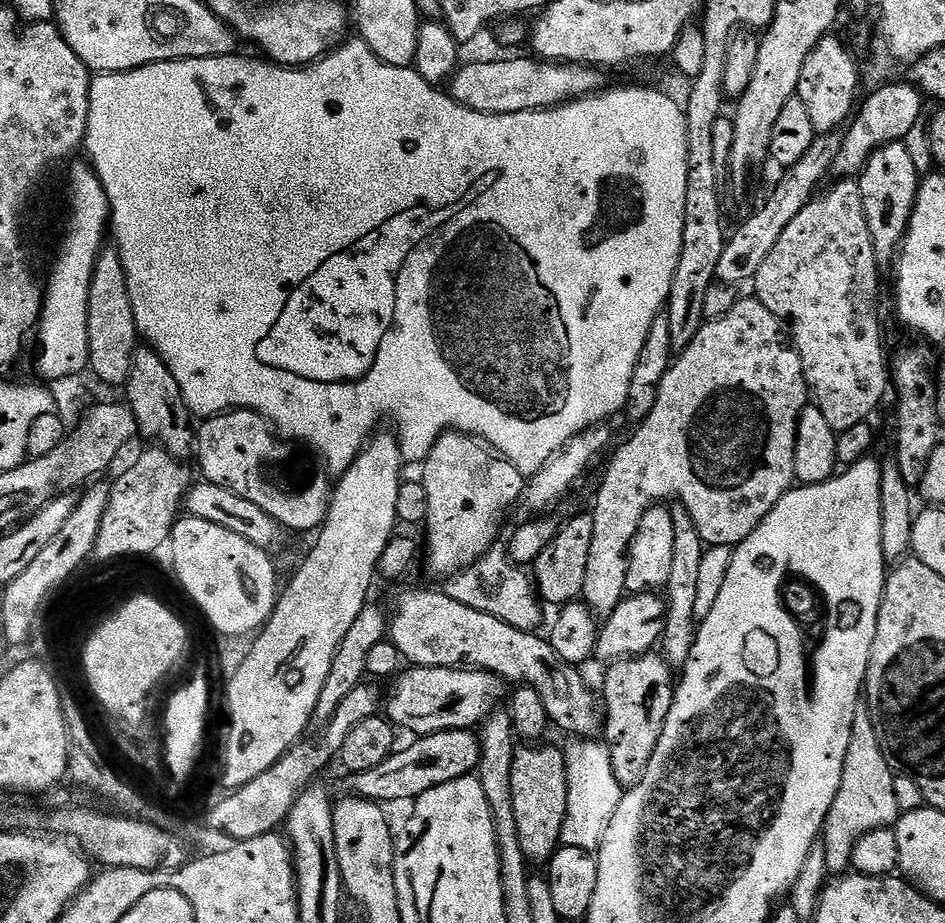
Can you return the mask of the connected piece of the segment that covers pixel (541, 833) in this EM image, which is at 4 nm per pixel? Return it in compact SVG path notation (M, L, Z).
M528 742L517 747L514 766L510 773L510 787L514 793L514 818L518 821L518 839L522 846L522 854L533 865L540 864L540 866L547 865L557 848L561 847L560 835L564 825L564 815L568 809L568 775L564 753L559 747L551 748L544 743L548 742L537 744Z

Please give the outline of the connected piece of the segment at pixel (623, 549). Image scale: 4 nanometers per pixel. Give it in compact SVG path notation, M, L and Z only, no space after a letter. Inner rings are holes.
M740 298L728 313L704 323L698 330L694 342L690 342L690 346L686 346L686 350L679 353L678 358L673 359L672 367L662 378L658 386L658 402L654 402L654 410L650 410L650 414L635 429L636 433L620 449L617 447L611 453L612 461L609 462L608 469L604 472L604 481L596 492L596 505L590 508L590 515L594 518L594 546L590 546L590 559L586 565L586 582L582 593L583 603L587 604L588 609L596 613L597 617L606 618L619 606L626 595L624 587L630 545L634 542L634 534L638 534L638 522L642 522L645 513L643 507L632 508L632 484L637 488L638 503L644 504L643 506L656 506L661 502L678 502L686 506L686 510L690 510L690 518L694 518L694 526L698 526L698 534L704 539L705 545L735 549L737 544L750 538L750 534L754 534L754 530L764 521L766 514L770 514L776 503L794 487L796 480L794 446L798 434L798 422L802 410L809 407L809 404L810 393L802 370L802 358L792 346L784 321L779 320L770 310L766 310L766 306L762 306L760 300Z

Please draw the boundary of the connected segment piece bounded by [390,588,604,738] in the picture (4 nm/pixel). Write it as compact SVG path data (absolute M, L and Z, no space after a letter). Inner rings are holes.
M408 588L396 600L396 605L393 606L392 612L390 608L390 639L394 647L400 651L401 657L409 665L418 668L479 668L485 672L492 672L495 676L499 676L501 680L512 686L527 686L538 690L538 695L542 697L542 703L546 706L546 714L549 721L553 725L556 724L564 732L569 732L569 737L572 738L596 738L603 733L604 730L604 702L599 691L596 692L590 685L584 681L584 676L580 673L581 669L575 664L567 664L554 650L554 646L547 639L544 640L542 635L536 632L523 632L515 629L514 626L507 625L506 622L499 621L498 618L491 617L490 614L481 612L480 610L470 609L464 606L461 602L456 602L454 598L448 597L444 590L431 592L428 588Z

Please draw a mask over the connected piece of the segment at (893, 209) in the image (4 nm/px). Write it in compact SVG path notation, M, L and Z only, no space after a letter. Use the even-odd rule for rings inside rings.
M902 142L882 146L868 159L858 177L866 210L866 226L870 230L876 263L881 266L891 265L900 251L900 245L904 243L921 179L922 173L914 166Z

